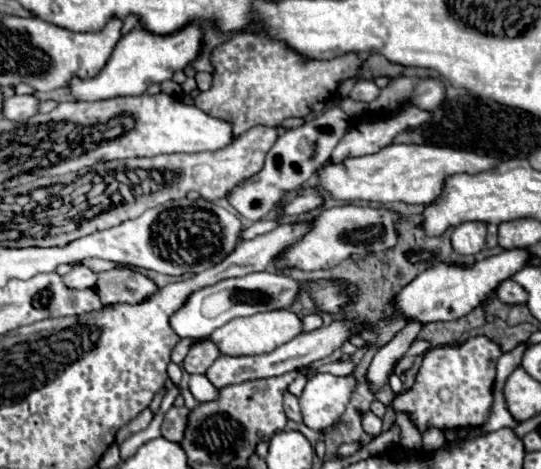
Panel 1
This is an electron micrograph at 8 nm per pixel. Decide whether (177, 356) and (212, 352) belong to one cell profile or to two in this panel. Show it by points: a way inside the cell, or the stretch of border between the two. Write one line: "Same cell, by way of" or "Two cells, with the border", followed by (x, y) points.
Two cells, with the border (182, 366), (184, 359), (187, 357), (187, 354), (189, 353), (189, 350), (195, 344), (197, 344), (197, 342), (200, 342), (201, 340)

